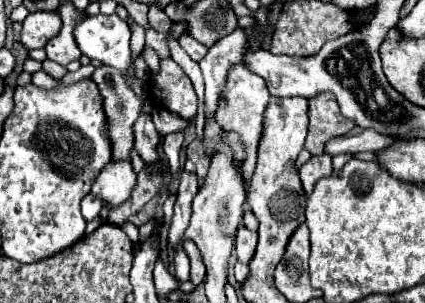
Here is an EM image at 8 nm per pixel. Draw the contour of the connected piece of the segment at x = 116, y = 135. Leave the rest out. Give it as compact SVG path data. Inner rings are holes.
M101 65L93 71L91 81L97 83L103 95L103 111L111 123L111 151L113 157L131 159L133 149L133 125L143 109L143 99L139 99L133 87L115 71L115 67Z

